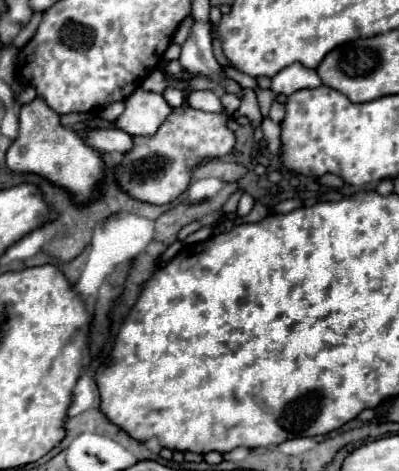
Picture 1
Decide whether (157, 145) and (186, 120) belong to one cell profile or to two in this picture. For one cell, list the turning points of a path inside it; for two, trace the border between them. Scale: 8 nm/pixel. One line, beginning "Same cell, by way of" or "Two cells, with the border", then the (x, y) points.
Same cell, by way of (167, 126)

